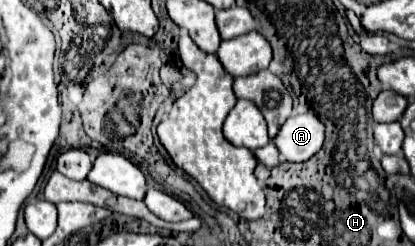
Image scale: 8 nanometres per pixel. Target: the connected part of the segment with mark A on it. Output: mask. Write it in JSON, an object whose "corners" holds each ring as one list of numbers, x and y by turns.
{"corners":[[314,112,290,116,280,126,274,142,288,162,304,162,322,148,324,124]]}

